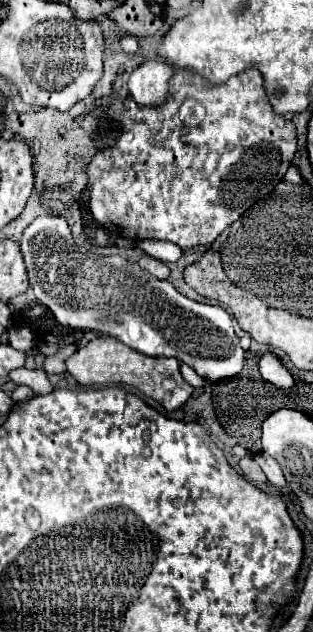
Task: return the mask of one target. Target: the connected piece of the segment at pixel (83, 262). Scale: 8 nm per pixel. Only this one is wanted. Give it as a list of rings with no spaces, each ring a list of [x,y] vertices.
[[[59,216],[35,218],[25,228],[19,246],[37,302],[45,304],[61,326],[111,334],[129,348],[147,356],[173,356],[211,382],[227,380],[241,372],[245,352],[239,346],[239,338],[233,332],[233,320],[225,308],[189,300],[177,292],[169,280],[155,278],[147,270],[139,268],[137,262],[129,262],[123,256],[99,256],[91,250],[79,248],[71,236],[69,224]]]

